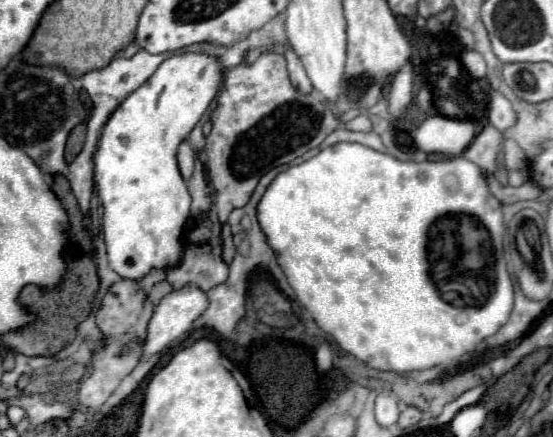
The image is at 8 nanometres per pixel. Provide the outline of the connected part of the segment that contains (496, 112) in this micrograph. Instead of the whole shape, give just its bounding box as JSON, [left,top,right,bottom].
[489,92,515,130]

